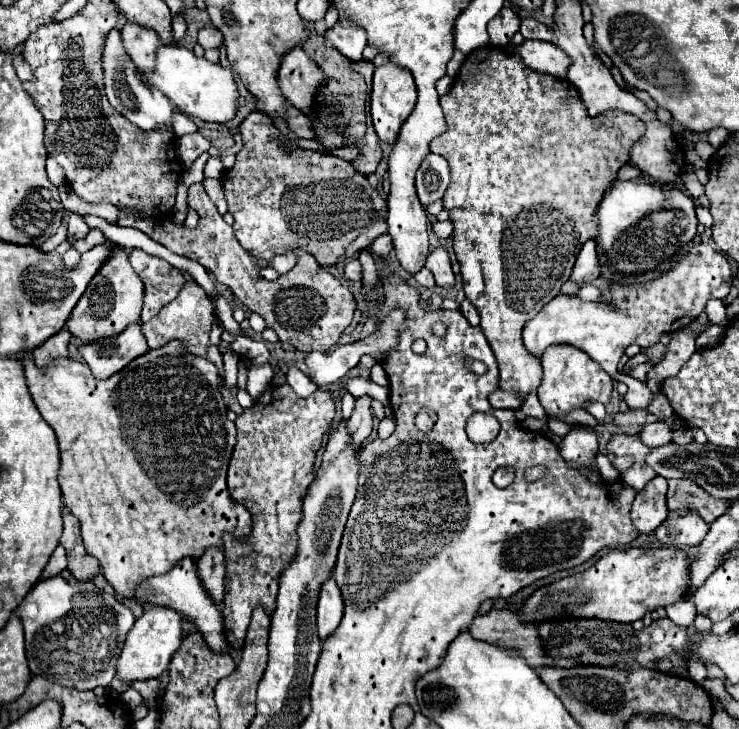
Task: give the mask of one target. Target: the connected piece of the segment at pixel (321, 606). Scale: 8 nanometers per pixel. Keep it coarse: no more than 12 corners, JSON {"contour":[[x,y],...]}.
{"contour":[[330,576],[318,596],[318,636],[326,640],[340,624],[344,600]]}

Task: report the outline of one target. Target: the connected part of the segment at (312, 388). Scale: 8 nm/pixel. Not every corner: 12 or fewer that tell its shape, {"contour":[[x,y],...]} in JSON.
{"contour":[[290,364],[286,382],[300,398],[318,390],[312,380]]}

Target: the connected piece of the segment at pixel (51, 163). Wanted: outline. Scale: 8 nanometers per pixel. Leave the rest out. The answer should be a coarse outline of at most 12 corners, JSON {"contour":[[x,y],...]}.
{"contour":[[48,157],[46,171],[49,180],[60,187],[65,184],[62,168]]}

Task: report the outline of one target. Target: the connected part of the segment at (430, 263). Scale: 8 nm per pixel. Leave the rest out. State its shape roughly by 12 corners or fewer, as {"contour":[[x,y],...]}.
{"contour":[[436,248],[426,268],[440,288],[454,286],[448,252]]}

